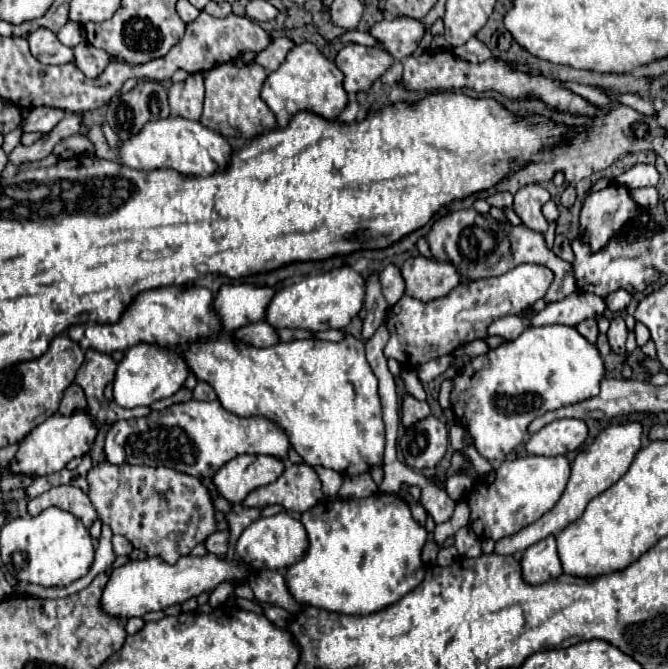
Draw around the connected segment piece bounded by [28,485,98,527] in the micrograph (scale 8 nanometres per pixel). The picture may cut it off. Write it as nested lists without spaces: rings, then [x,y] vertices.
[[[72,485],[54,487],[54,489],[28,501],[30,515],[38,515],[40,511],[44,511],[48,507],[58,507],[58,509],[70,511],[72,515],[76,515],[84,523],[84,527],[90,527],[98,519],[96,509],[92,507],[88,495],[82,489],[72,487]]]

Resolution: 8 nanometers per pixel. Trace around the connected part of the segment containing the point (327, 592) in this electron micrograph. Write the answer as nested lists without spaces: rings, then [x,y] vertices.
[[[374,493],[364,499],[326,499],[302,513],[300,521],[308,531],[310,545],[304,559],[286,569],[286,585],[300,603],[344,615],[370,615],[394,605],[424,579],[426,569],[420,555],[428,533],[414,521],[408,503],[400,495]]]

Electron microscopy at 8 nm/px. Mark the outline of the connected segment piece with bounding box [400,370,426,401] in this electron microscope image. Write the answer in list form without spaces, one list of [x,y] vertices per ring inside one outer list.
[[[403,370],[400,374],[400,378],[403,380],[406,390],[409,394],[417,398],[418,400],[425,401],[426,393],[423,386],[416,375],[414,370]]]

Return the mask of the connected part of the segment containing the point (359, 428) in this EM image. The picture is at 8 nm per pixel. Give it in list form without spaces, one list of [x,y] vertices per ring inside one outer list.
[[[220,335],[220,339],[208,339],[208,343],[200,343],[200,347],[188,347],[184,351],[188,355],[188,367],[190,371],[200,379],[206,381],[214,387],[218,401],[222,407],[238,417],[266,417],[272,423],[276,423],[288,437],[290,445],[300,453],[304,463],[308,465],[322,465],[328,469],[334,469],[342,475],[354,475],[362,471],[370,471],[374,465],[382,465],[382,455],[384,455],[384,421],[382,421],[382,407],[380,407],[380,397],[378,397],[378,381],[366,361],[364,355],[364,343],[352,335],[344,335],[342,341],[316,341],[316,339],[302,339],[302,341],[290,341],[290,343],[276,343],[266,349],[256,349],[256,347],[240,347],[240,343],[232,343],[228,335]]]

